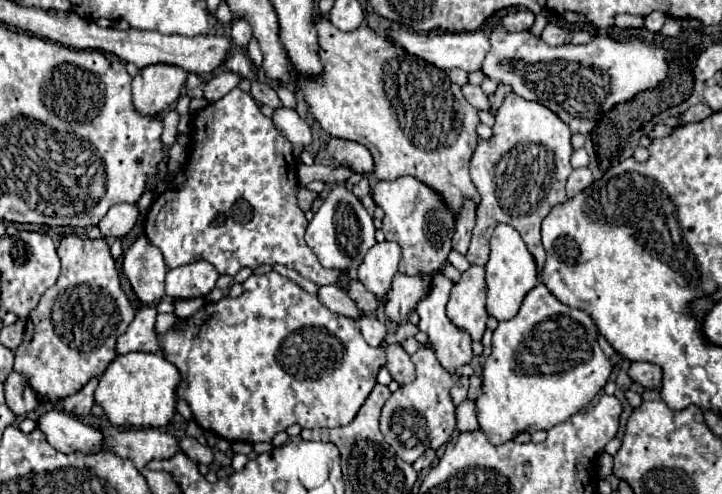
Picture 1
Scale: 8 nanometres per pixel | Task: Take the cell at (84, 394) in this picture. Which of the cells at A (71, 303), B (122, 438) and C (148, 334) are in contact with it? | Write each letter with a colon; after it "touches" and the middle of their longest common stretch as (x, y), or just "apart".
A: touches (81, 387)
B: apart
C: apart

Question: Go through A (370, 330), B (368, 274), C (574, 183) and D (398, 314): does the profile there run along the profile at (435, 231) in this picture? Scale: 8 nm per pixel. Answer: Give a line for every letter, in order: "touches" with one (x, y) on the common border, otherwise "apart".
A: apart
B: touches (400, 251)
C: apart
D: touches (412, 275)

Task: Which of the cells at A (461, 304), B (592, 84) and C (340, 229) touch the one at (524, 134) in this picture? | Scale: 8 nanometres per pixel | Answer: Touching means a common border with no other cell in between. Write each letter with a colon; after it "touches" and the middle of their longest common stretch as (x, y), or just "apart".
A: touches (477, 264)
B: touches (547, 108)
C: apart

